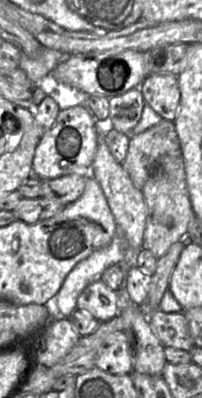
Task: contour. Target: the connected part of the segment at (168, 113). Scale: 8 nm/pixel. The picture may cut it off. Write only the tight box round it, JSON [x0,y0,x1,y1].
[139,73,180,121]

